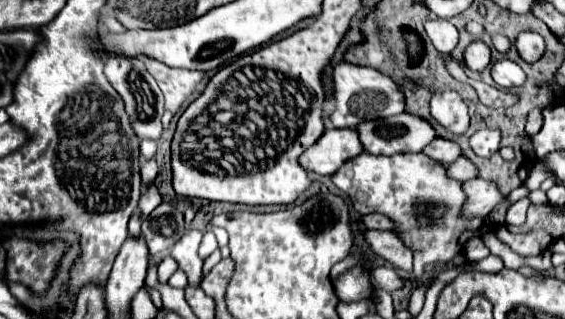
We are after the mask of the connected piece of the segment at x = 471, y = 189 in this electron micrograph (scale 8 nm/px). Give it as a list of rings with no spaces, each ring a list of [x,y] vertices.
[[[485,179],[465,181],[463,191],[465,191],[463,217],[485,217],[503,199],[497,187]]]

